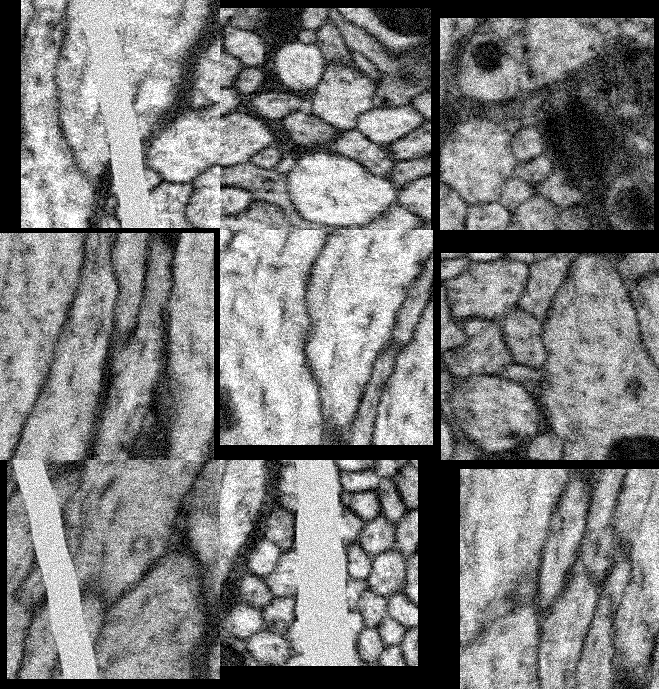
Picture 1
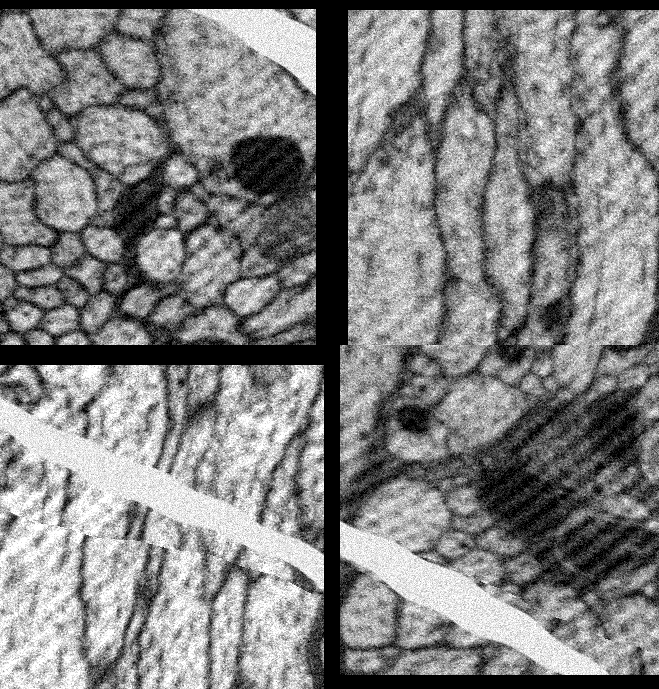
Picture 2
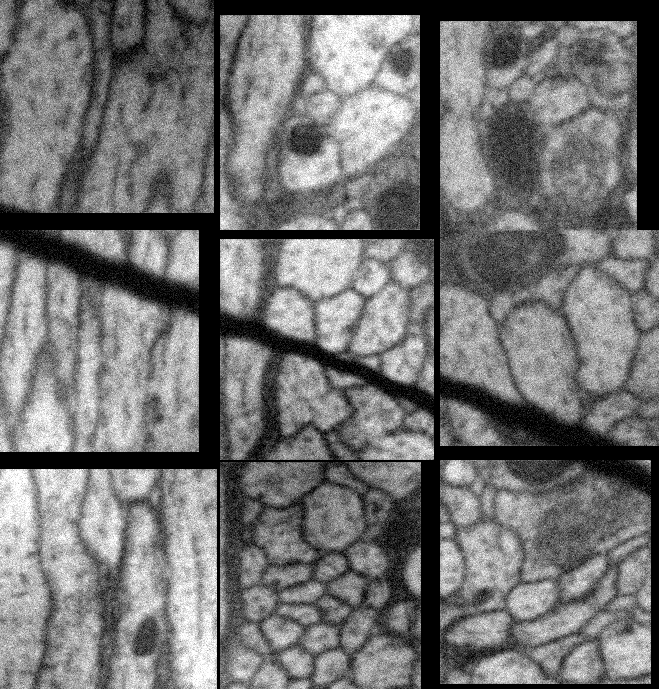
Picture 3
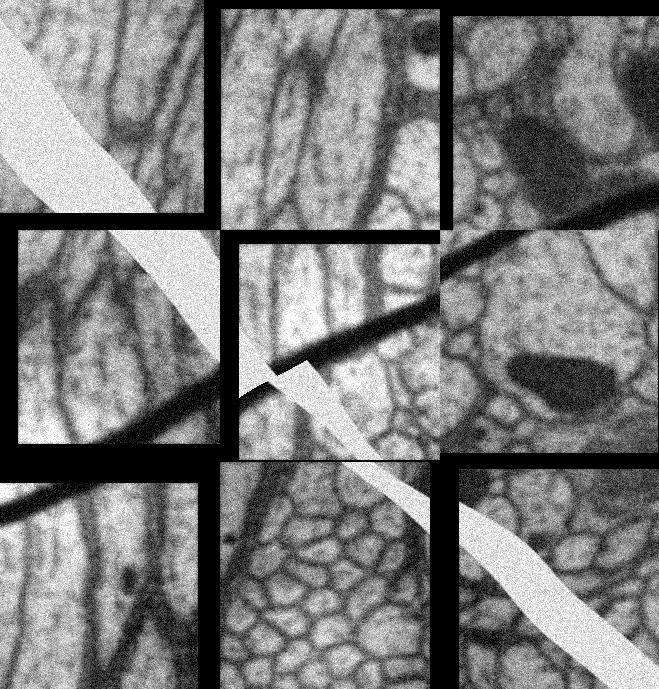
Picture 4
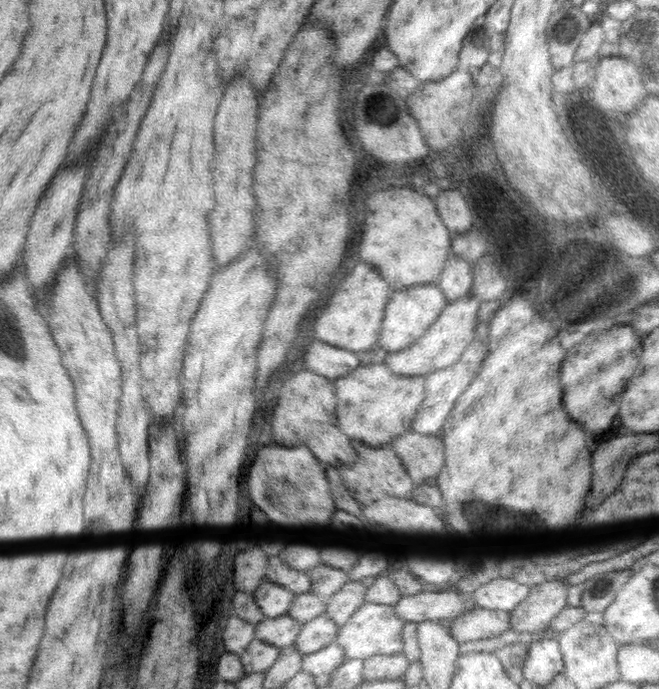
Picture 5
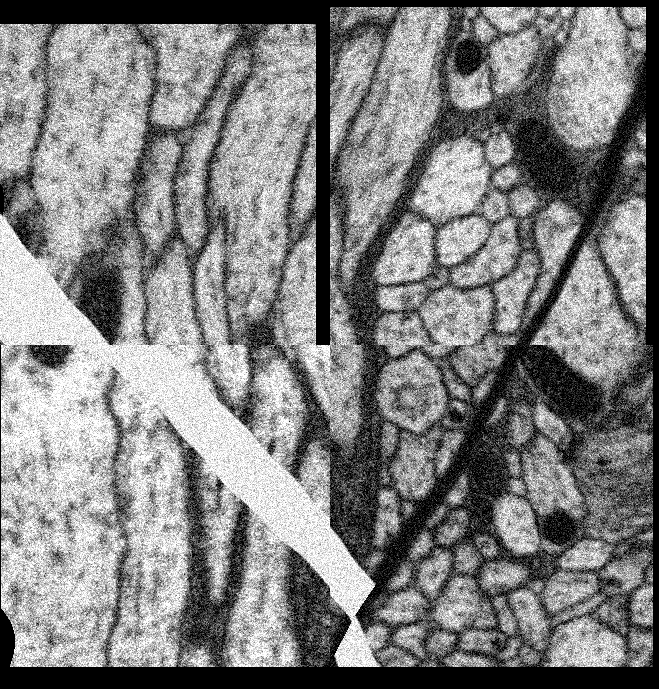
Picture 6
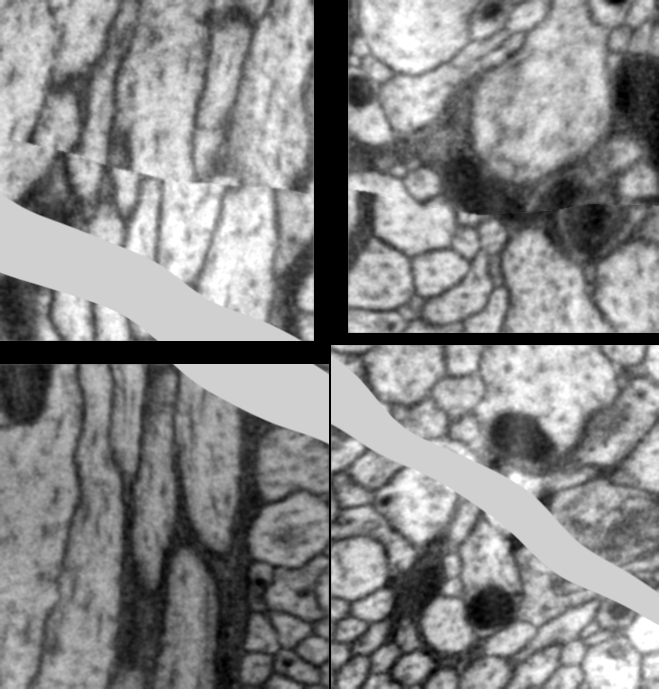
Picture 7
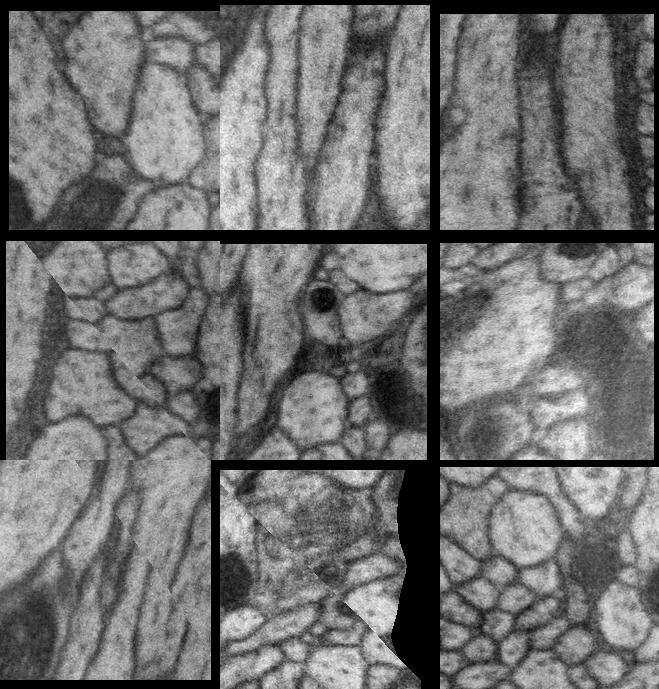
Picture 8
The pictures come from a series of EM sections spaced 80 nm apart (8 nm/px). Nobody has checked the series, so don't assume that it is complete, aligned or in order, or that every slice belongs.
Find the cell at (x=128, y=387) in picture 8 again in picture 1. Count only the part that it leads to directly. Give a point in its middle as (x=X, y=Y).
(x=489, y=290)

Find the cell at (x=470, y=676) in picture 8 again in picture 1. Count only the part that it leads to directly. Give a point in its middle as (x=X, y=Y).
(x=390, y=573)

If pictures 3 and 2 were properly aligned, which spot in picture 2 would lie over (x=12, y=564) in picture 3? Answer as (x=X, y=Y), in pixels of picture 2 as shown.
(x=406, y=212)

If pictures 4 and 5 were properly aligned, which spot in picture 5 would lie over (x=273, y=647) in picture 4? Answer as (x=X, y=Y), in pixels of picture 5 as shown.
(x=272, y=660)

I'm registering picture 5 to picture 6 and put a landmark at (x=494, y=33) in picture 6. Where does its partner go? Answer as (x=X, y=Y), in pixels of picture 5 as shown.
(x=411, y=82)

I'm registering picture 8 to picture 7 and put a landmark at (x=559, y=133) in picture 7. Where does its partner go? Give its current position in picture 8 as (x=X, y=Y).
(x=493, y=364)

